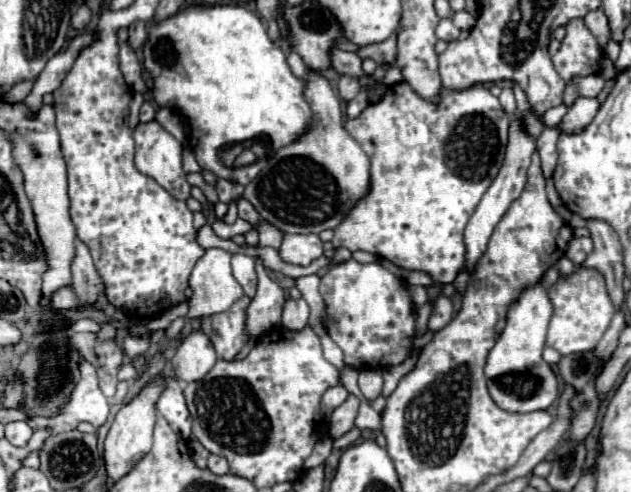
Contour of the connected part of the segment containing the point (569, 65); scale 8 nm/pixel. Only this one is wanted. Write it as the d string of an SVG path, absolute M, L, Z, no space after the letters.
M573 19L565 25L567 35L561 41L561 49L557 51L557 55L553 57L553 65L557 69L557 73L561 75L561 79L565 83L577 79L577 77L587 77L587 75L597 75L601 71L601 59L603 59L603 49L599 47L597 39L593 37L593 33L587 29L583 19Z

